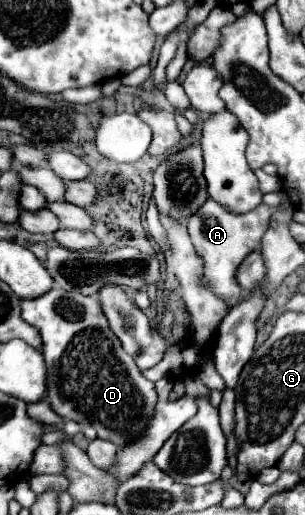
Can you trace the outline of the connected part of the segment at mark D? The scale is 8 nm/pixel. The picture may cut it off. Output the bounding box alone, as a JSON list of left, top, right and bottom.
[22,288,158,448]

